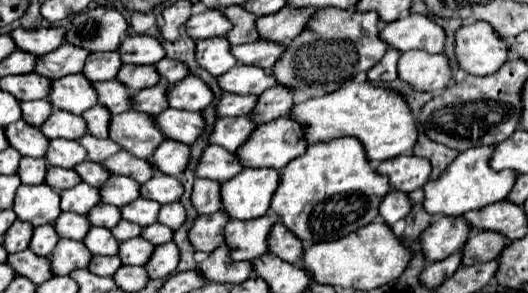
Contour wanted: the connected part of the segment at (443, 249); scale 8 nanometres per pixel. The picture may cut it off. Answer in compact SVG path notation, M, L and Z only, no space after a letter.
M434 218L432 224L420 234L420 248L426 262L438 262L458 252L464 238L470 234L460 218Z

